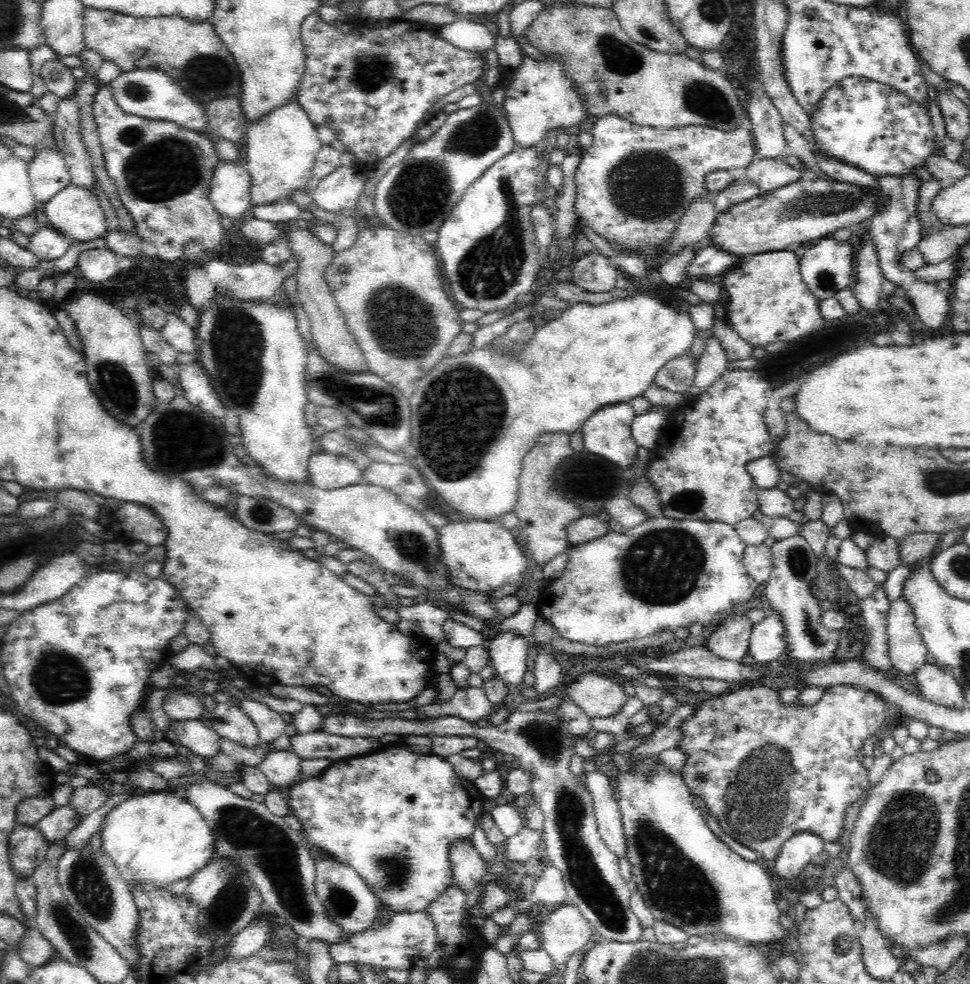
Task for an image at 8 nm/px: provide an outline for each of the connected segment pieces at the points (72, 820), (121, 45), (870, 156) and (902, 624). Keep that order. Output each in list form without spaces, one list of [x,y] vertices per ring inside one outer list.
[[[69,805],[56,807],[48,816],[44,816],[36,828],[51,845],[63,840],[79,824],[77,812]]]
[[[85,6],[83,35],[86,48],[114,62],[121,72],[156,68],[175,79],[186,94],[205,104],[218,96],[240,97],[242,79],[234,57],[214,30],[211,20],[194,23],[178,15],[125,16]]]
[[[862,76],[845,78],[828,88],[818,104],[818,112],[810,116],[810,131],[814,131],[814,142],[810,144],[814,156],[821,154],[852,163],[874,178],[882,175],[916,175],[916,170],[922,168],[922,161],[936,152],[935,132],[928,109],[924,110],[915,100],[889,84]]]
[[[904,595],[890,604],[887,644],[890,660],[902,675],[915,673],[926,663],[926,644],[916,627],[914,607]]]

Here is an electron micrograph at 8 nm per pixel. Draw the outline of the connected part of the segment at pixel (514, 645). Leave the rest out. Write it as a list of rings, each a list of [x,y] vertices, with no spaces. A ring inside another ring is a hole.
[[[516,633],[496,634],[489,647],[489,657],[496,676],[510,686],[520,686],[526,676],[529,640]]]

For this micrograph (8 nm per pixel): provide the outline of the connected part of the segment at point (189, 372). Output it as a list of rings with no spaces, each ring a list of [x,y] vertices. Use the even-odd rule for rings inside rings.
[[[177,363],[176,369],[180,376],[179,384],[184,389],[185,400],[207,414],[223,420],[227,407],[218,397],[204,370],[194,363]]]

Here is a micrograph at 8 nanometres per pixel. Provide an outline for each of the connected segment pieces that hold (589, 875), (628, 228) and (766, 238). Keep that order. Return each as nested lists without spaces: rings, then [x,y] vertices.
[[[564,699],[558,710],[544,712],[514,711],[497,726],[474,727],[474,722],[457,716],[426,717],[425,719],[381,720],[362,719],[355,712],[339,712],[328,715],[323,730],[340,736],[366,736],[382,738],[384,734],[418,736],[470,736],[478,738],[490,753],[512,754],[520,762],[520,768],[530,772],[534,782],[530,790],[545,816],[542,839],[546,843],[547,859],[562,872],[567,892],[565,904],[576,906],[582,916],[601,936],[602,941],[634,942],[640,940],[643,926],[631,910],[631,892],[620,875],[619,858],[604,843],[598,831],[590,791],[583,783],[583,776],[570,771],[570,756],[576,737],[588,739],[594,734],[591,718],[572,700]]]
[[[608,113],[598,117],[591,133],[593,144],[583,152],[574,176],[578,223],[582,227],[589,226],[614,247],[642,256],[644,260],[658,256],[660,248],[666,246],[674,236],[688,204],[692,204],[694,198],[704,196],[707,190],[704,183],[706,174],[716,170],[735,170],[741,173],[752,163],[756,154],[751,128],[736,128],[728,132],[700,125],[654,128]]]
[[[803,177],[717,214],[716,224],[708,232],[713,238],[709,245],[716,245],[744,260],[763,252],[786,250],[792,244],[801,245],[814,238],[822,239],[844,226],[857,227],[860,222],[878,215],[878,210],[886,204],[888,199],[882,190],[874,195],[870,189],[852,183]]]

